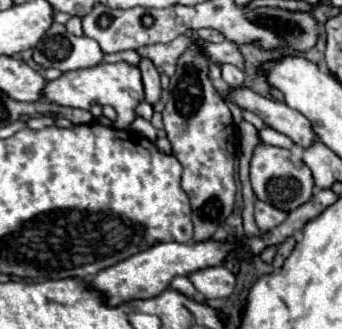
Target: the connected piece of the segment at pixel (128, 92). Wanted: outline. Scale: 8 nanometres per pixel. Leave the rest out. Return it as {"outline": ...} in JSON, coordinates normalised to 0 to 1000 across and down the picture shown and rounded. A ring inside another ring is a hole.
{"outline":[[[292,191],[281,204],[193,216],[158,246],[135,246],[123,271],[123,295],[175,325],[222,325],[222,331],[263,331],[275,313],[287,319],[327,319],[345,343],[339,392],[374,392],[392,368],[398,319],[421,301],[421,264],[409,240],[409,210],[374,191]]]}

